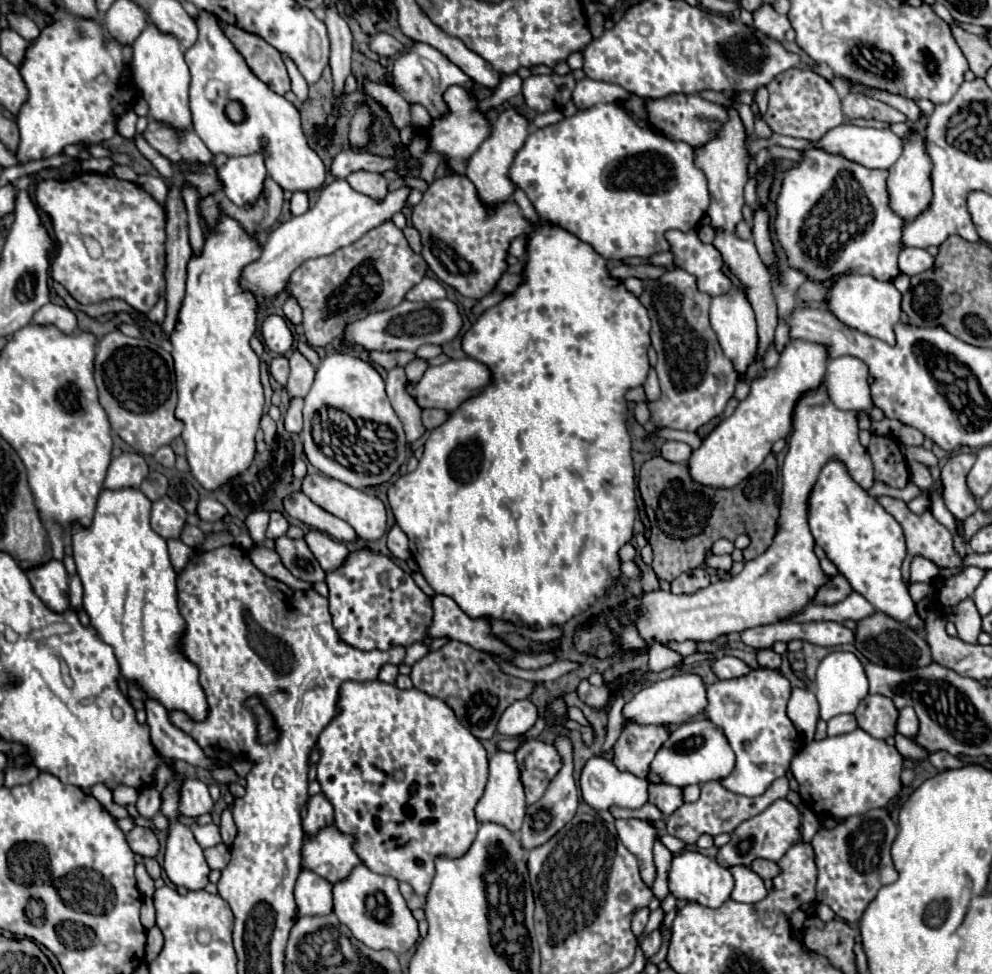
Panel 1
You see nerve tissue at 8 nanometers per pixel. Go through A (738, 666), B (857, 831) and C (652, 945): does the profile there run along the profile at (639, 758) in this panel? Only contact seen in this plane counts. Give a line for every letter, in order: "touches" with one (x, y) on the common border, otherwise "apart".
A: apart
B: apart
C: apart

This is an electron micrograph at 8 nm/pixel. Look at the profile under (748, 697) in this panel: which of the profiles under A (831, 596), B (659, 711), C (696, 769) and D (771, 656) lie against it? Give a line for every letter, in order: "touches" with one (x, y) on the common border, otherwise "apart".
A: apart
B: touches (705, 698)
C: touches (727, 744)
D: touches (769, 668)

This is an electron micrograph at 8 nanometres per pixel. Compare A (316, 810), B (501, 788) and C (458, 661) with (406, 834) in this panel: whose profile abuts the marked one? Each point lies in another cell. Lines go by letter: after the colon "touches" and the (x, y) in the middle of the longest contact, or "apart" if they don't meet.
A: touches (330, 803)
B: touches (482, 792)
C: touches (449, 708)

